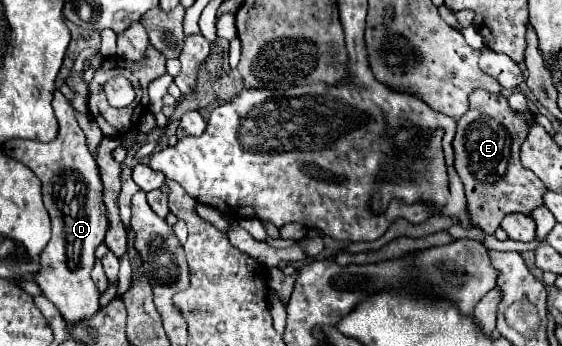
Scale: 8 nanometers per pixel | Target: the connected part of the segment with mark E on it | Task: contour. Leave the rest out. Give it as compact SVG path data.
M474 90L468 96L470 108L458 118L454 136L456 170L464 182L470 220L486 234L494 234L500 220L510 212L530 214L532 208L542 204L546 186L536 174L520 164L520 146L526 140L532 120L520 120L508 106L502 94Z

